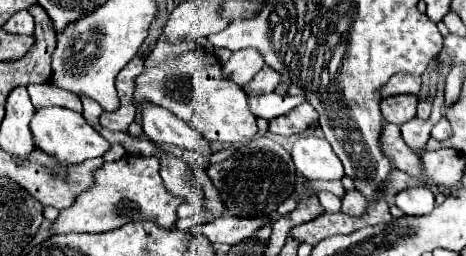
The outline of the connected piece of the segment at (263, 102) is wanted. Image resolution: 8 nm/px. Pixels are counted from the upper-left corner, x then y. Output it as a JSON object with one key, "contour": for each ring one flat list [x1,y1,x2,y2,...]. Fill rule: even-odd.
{"contour":[[276,92,248,94,248,106,252,114,258,118,266,118,266,120,286,114,305,101,306,98,303,96,280,95]]}

